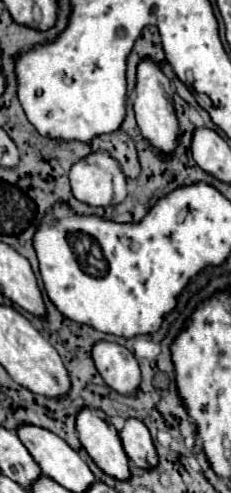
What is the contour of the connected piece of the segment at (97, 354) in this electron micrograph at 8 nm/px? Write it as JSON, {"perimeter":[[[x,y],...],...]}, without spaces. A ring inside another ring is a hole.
{"perimeter":[[[107,340],[95,342],[95,348],[91,348],[91,358],[105,384],[109,384],[119,394],[129,394],[139,388],[139,364],[133,352],[129,352],[125,346]]]}

